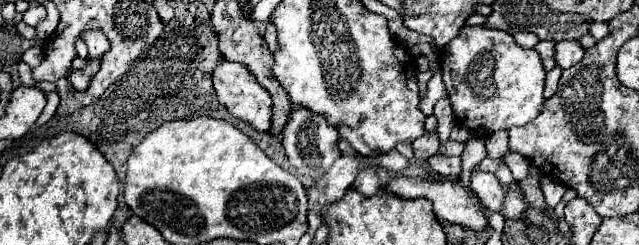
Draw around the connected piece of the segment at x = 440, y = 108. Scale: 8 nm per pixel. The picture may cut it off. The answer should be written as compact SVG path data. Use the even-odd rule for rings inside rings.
M448 95L438 100L433 108L433 114L436 116L438 122L437 131L441 144L445 144L449 140L449 134L453 126L456 124L456 118L450 106Z

